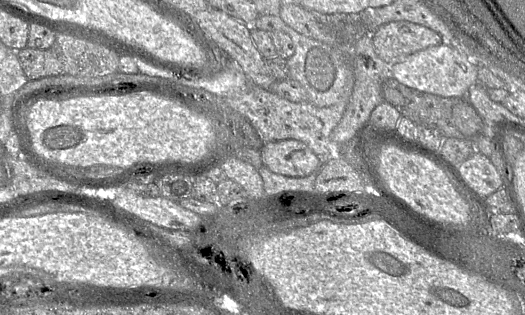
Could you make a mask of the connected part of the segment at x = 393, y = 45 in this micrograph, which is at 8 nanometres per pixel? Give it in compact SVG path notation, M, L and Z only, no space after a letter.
M407 21L390 22L373 32L374 48L389 65L440 44L442 38L437 32Z

